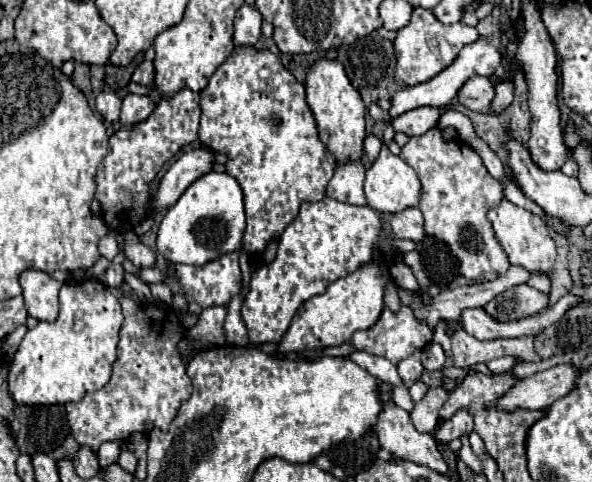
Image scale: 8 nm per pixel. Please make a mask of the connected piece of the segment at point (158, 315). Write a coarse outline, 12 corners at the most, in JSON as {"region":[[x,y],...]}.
{"region":[[120,298],[110,382],[68,402],[94,452],[166,430],[190,396],[184,336]]}

